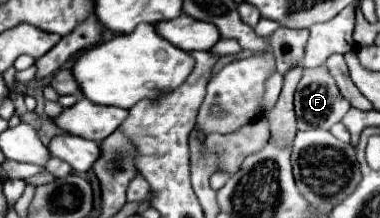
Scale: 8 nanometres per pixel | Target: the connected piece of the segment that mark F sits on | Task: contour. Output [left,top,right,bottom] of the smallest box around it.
[294,65,350,129]

